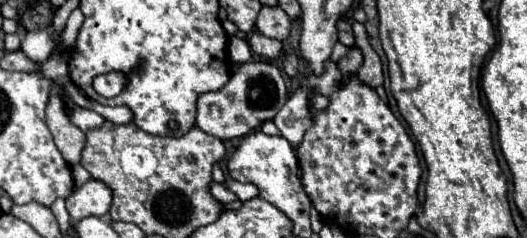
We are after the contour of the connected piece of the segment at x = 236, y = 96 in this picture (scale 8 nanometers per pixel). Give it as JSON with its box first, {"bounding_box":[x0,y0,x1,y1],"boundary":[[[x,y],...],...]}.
{"bounding_box":[196,61,286,141],"boundary":[[[266,61],[244,63],[218,93],[204,93],[198,99],[196,125],[222,141],[244,137],[264,121],[270,121],[286,103],[286,85],[280,71]]]}

